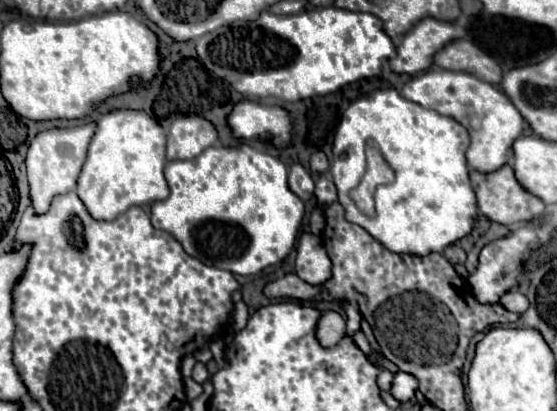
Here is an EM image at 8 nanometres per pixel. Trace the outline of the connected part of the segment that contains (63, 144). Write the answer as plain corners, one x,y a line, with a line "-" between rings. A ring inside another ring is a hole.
93,124
67,130
65,128
45,130
35,136
27,152
27,178
29,178
29,200
37,214
45,214
49,210
53,196
75,190
75,182
83,168
91,136
93,136

